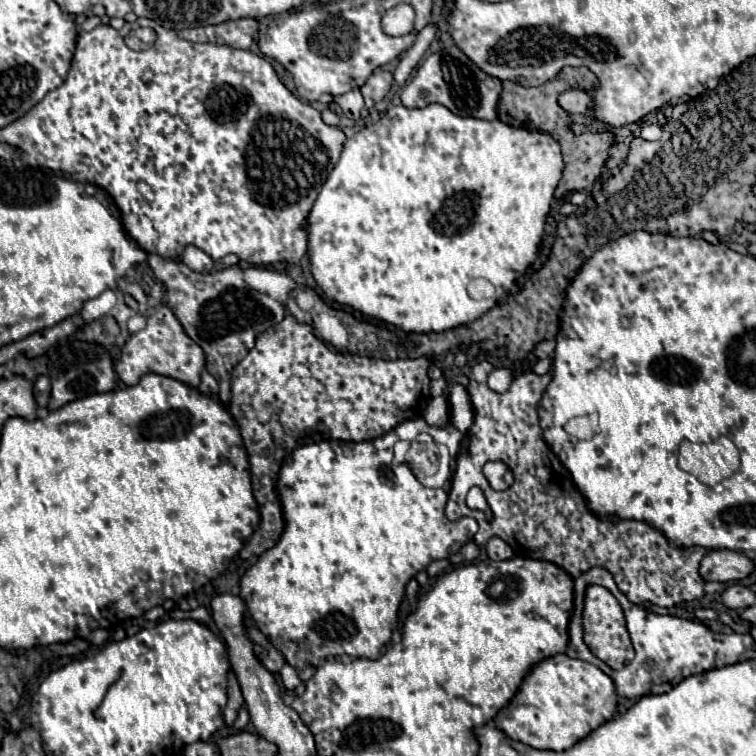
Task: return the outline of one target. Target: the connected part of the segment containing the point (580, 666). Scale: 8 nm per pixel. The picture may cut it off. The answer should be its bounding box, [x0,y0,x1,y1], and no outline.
[495,655,617,751]

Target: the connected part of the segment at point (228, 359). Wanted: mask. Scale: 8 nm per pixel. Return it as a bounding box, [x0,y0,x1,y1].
[149,255,285,405]

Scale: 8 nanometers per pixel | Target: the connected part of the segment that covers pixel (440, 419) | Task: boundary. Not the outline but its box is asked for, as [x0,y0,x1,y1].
[423,395,449,427]

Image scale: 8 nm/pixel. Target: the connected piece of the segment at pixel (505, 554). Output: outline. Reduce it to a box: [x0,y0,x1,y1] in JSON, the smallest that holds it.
[487,537,513,561]

